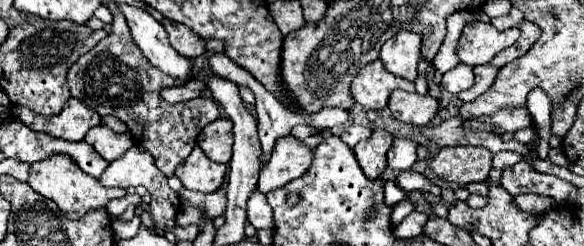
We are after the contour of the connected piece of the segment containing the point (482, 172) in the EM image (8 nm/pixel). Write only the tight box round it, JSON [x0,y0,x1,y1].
[429,146,493,186]

